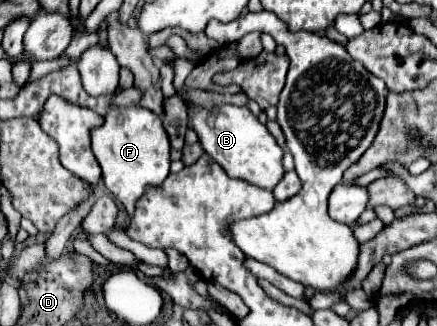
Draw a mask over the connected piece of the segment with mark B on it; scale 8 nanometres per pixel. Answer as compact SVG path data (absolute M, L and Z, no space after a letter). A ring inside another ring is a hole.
M193 101L185 103L187 103L189 127L197 133L203 151L211 155L211 159L215 159L229 177L249 181L269 191L279 183L279 179L283 177L283 167L281 167L283 149L277 145L277 141L267 131L267 127L247 107L215 105L207 109Z

